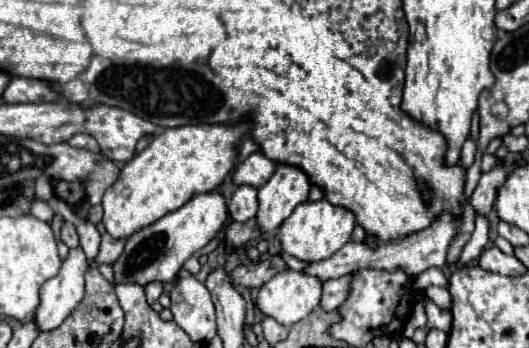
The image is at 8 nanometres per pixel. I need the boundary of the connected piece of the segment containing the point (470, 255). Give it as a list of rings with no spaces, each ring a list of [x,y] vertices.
[[[477,216],[475,219],[475,229],[471,238],[465,244],[459,262],[467,265],[470,261],[477,259],[489,241],[489,223],[485,216]]]

